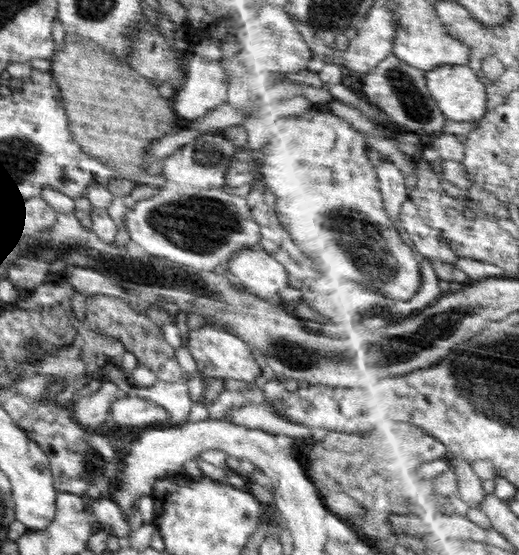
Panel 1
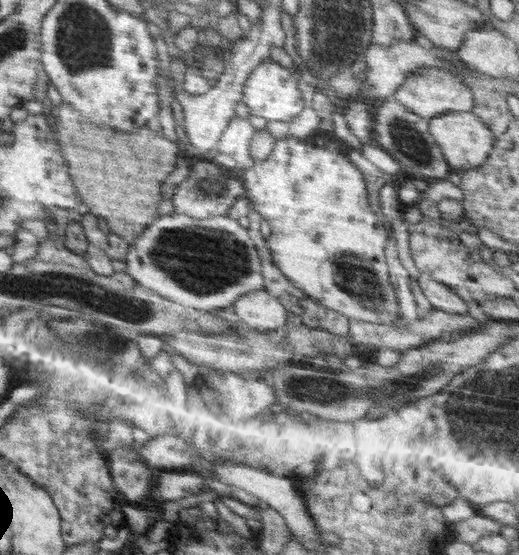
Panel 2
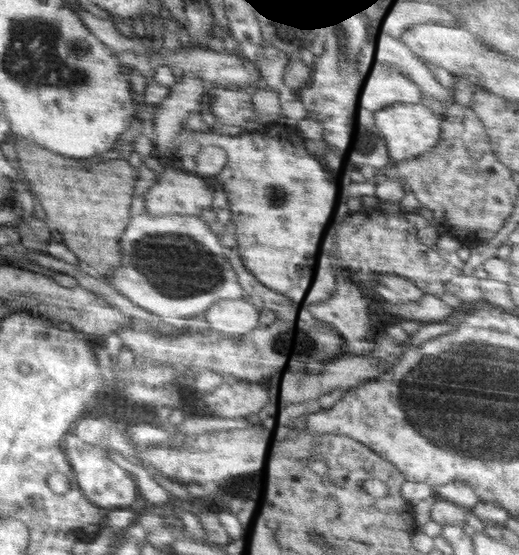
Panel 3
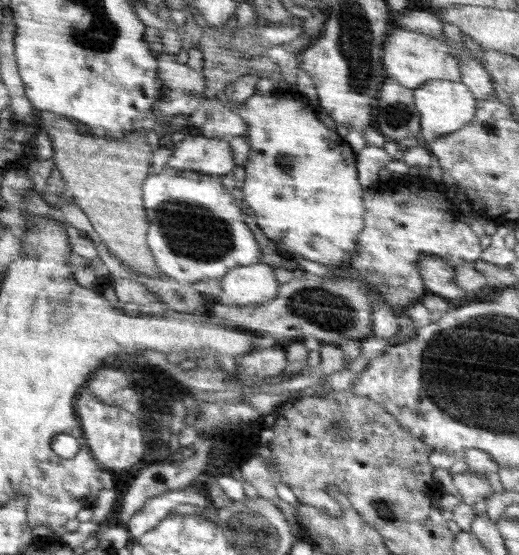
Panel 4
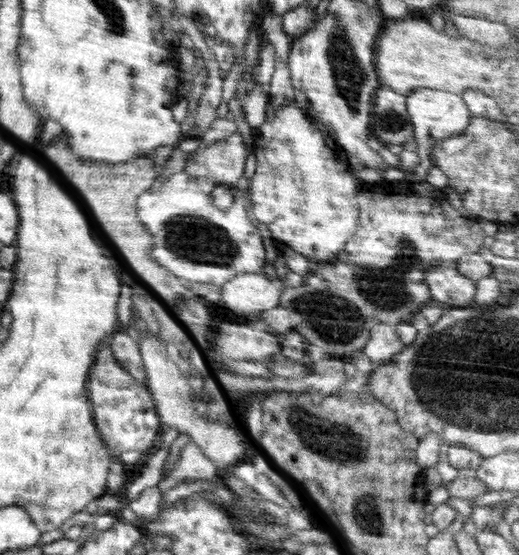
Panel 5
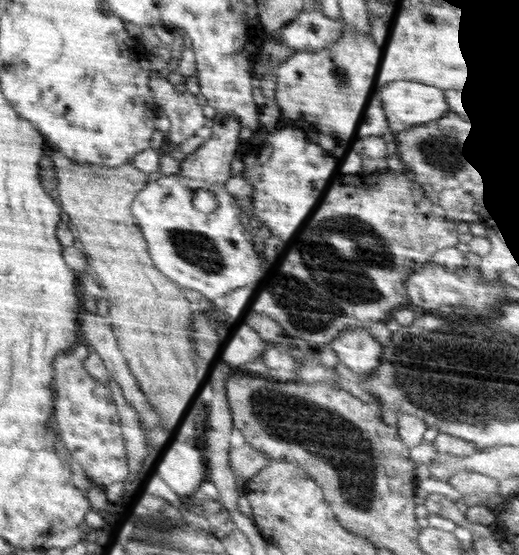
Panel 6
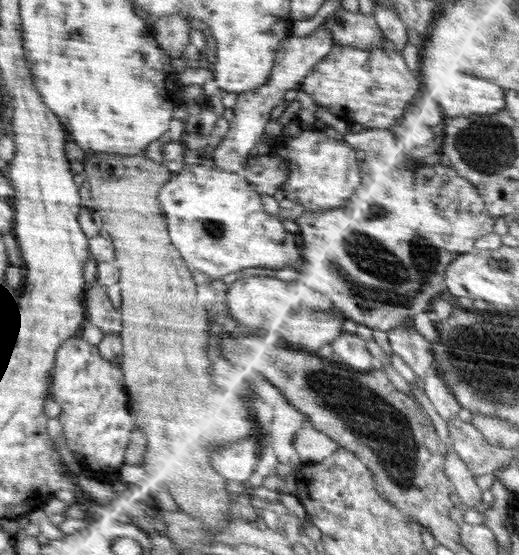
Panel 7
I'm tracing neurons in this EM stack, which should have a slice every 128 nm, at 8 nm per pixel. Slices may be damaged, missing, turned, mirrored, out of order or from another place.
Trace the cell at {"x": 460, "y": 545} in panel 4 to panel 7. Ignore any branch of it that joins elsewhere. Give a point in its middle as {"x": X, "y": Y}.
{"x": 478, "y": 540}

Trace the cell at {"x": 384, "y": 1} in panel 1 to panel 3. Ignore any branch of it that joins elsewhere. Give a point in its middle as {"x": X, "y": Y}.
{"x": 374, "y": 85}

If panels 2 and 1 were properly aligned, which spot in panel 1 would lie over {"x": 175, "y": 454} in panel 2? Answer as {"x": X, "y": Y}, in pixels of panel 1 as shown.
{"x": 168, "y": 414}

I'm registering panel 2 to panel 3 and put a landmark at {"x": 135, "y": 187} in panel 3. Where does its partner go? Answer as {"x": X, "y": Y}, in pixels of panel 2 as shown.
{"x": 177, "y": 177}

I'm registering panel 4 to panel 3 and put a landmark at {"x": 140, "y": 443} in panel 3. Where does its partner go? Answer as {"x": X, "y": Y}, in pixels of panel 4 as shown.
{"x": 146, "y": 408}

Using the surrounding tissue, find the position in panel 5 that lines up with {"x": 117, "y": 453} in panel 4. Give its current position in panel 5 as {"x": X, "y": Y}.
{"x": 126, "y": 440}

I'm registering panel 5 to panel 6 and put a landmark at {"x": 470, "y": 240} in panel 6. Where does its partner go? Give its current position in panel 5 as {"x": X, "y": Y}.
{"x": 504, "y": 239}

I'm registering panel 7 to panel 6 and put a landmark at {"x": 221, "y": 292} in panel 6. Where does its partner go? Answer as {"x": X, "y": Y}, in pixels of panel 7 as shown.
{"x": 228, "y": 279}

